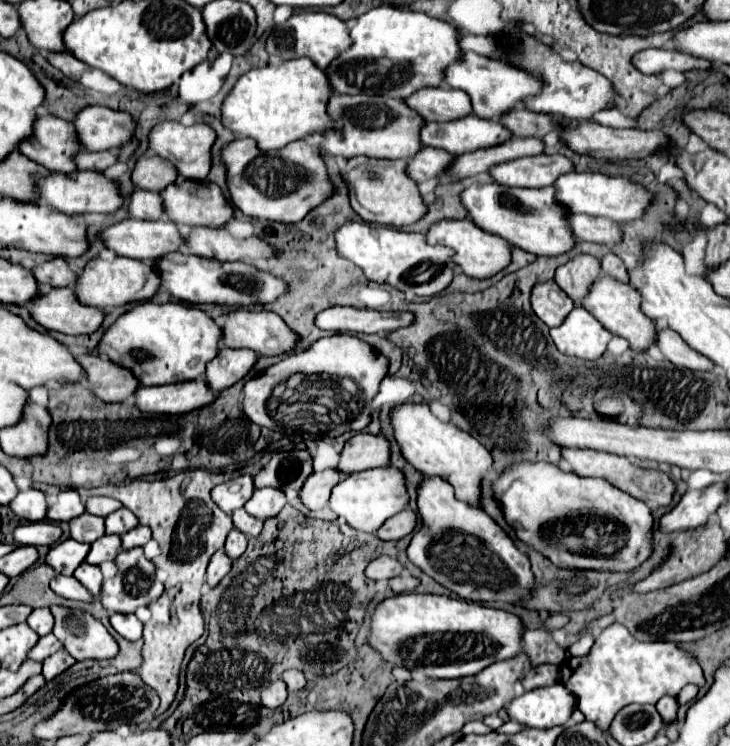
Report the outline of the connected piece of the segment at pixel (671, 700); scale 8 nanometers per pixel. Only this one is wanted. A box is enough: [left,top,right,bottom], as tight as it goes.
[656,695,678,723]

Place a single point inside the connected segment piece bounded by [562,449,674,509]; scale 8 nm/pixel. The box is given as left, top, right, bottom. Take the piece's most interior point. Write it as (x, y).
(654, 488)

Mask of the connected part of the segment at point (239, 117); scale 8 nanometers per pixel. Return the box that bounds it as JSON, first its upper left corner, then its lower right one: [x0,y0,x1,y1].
[220,57,340,151]

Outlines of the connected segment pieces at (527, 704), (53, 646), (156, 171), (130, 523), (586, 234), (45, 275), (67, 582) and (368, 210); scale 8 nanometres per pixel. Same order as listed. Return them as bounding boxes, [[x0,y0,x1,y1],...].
[[506,683,576,729],[28,633,62,661],[132,155,176,191],[106,507,138,535],[566,213,622,245],[34,257,76,287],[50,575,94,601],[344,157,424,227]]

